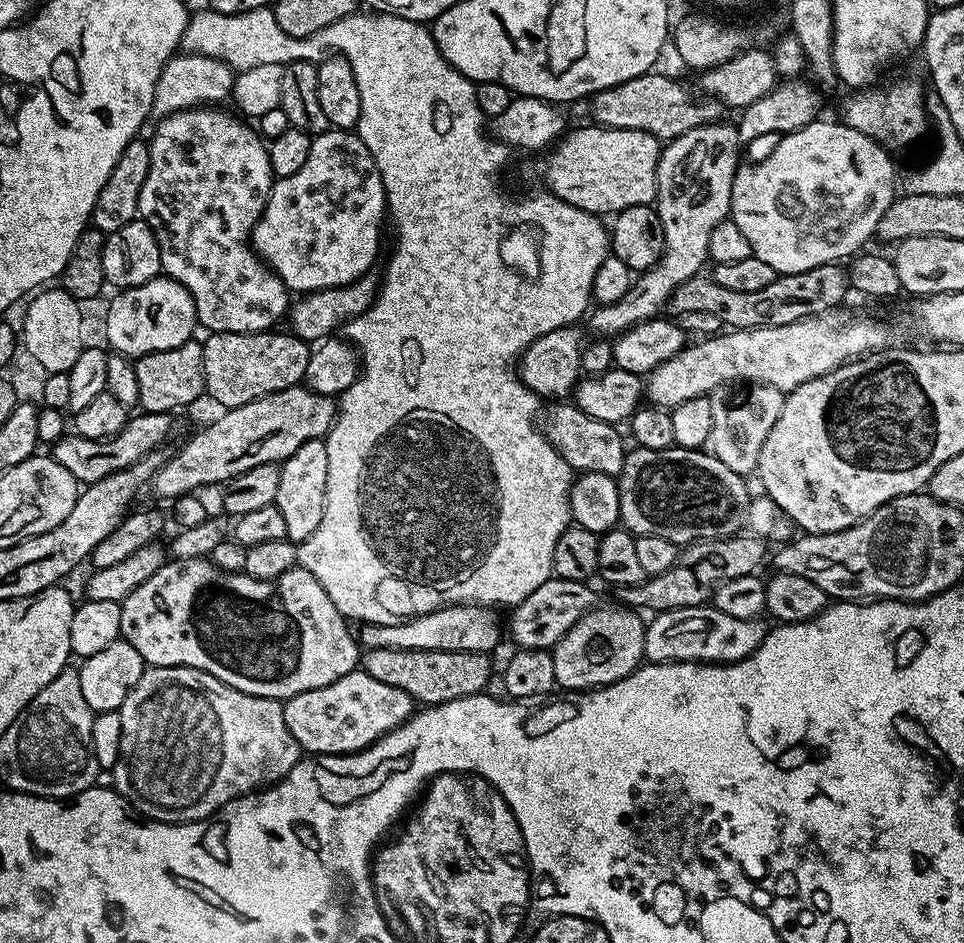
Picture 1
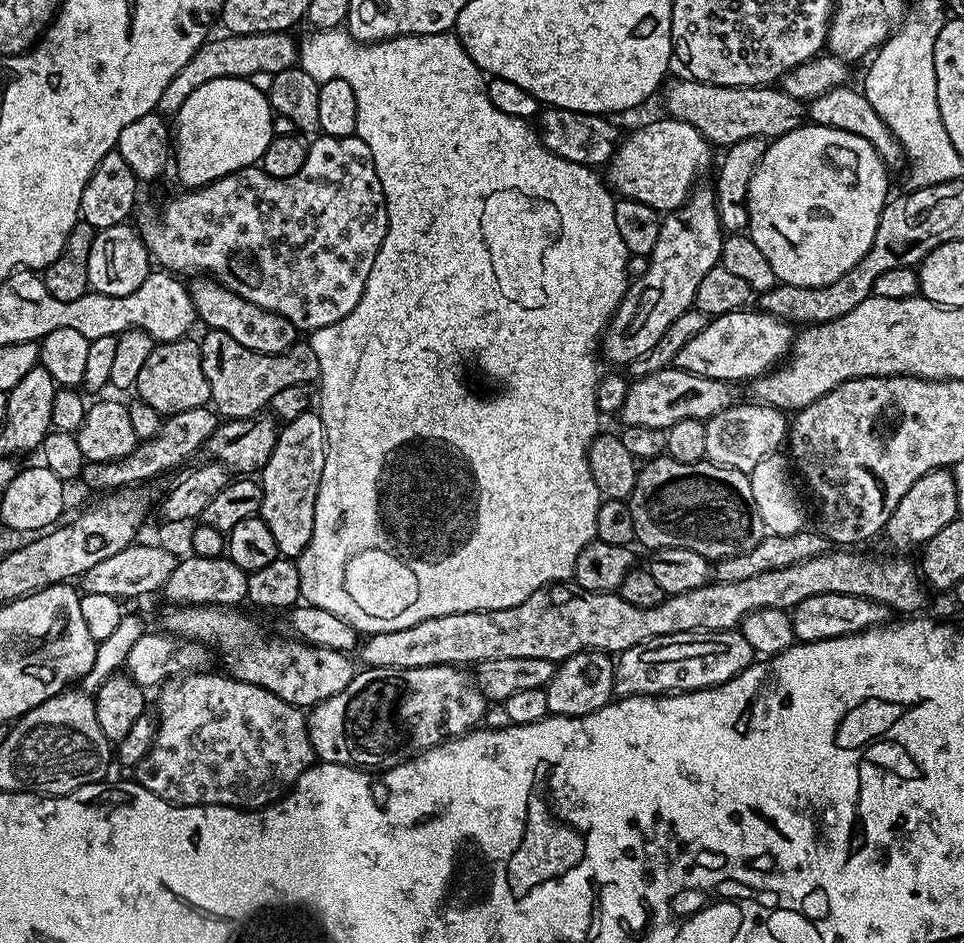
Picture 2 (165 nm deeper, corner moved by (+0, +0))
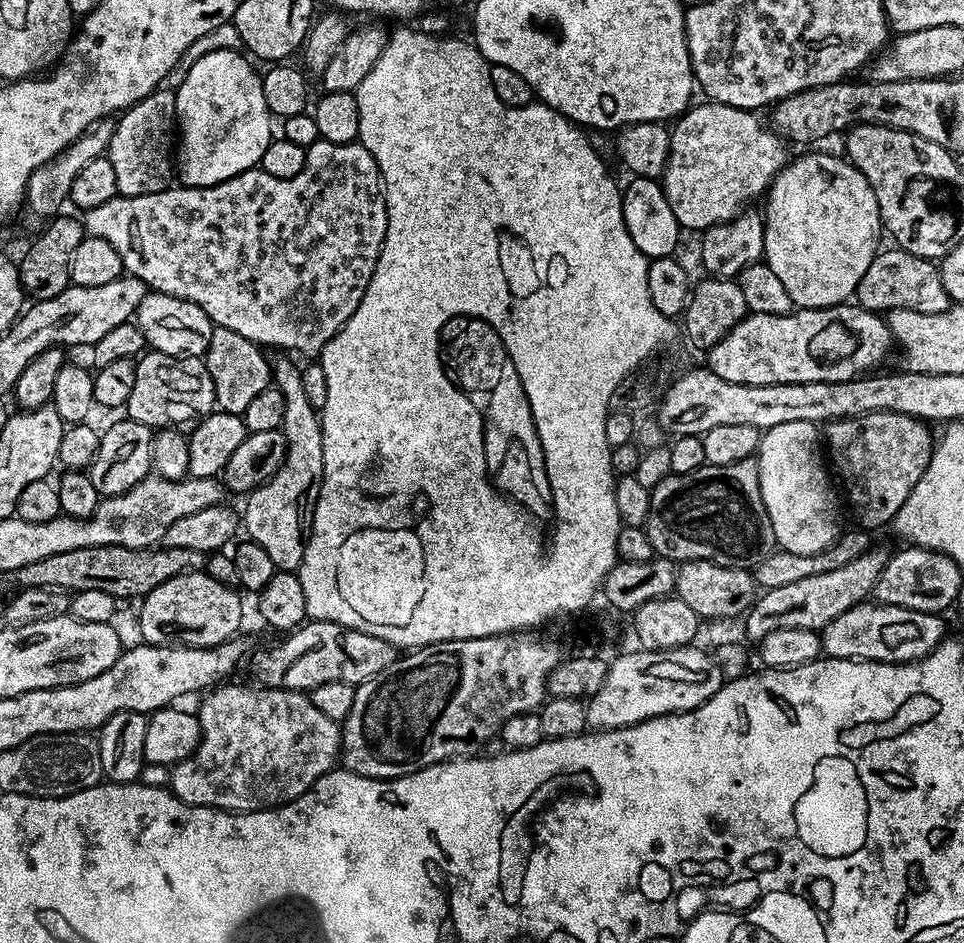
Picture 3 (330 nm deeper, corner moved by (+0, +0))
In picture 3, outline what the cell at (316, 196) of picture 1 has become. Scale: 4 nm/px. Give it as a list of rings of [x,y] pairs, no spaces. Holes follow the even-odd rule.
[[[318,139],[306,150],[302,174],[294,174],[294,178],[274,178],[255,166],[209,188],[170,186],[158,194],[141,196],[117,194],[110,198],[110,202],[102,202],[102,206],[87,209],[83,213],[82,223],[87,235],[106,238],[106,242],[110,242],[114,250],[118,250],[118,258],[122,258],[125,273],[140,278],[148,290],[170,294],[174,298],[182,298],[202,306],[202,310],[206,310],[215,327],[234,330],[234,334],[242,334],[242,338],[253,340],[255,344],[261,346],[269,344],[270,347],[276,348],[272,350],[287,350],[292,354],[297,354],[296,352],[318,354],[324,349],[326,342],[334,338],[334,334],[350,318],[350,314],[358,310],[358,302],[362,302],[362,294],[366,294],[366,286],[370,286],[370,278],[374,274],[386,238],[388,211],[380,171],[370,150],[366,150],[358,142],[335,144],[329,140]]]

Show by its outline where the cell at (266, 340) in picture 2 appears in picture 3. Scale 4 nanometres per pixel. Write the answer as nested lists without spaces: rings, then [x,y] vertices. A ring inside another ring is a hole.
[[[276,354],[270,360],[271,379],[286,402],[282,425],[286,438],[286,458],[282,466],[278,466],[274,478],[247,493],[244,512],[242,508],[242,528],[248,531],[247,539],[262,546],[266,554],[270,554],[274,566],[282,572],[296,572],[306,554],[308,536],[312,532],[312,515],[316,509],[320,483],[324,480],[320,413],[317,408],[310,406],[310,398],[306,398],[301,365],[296,365],[291,359],[295,360],[288,354]]]

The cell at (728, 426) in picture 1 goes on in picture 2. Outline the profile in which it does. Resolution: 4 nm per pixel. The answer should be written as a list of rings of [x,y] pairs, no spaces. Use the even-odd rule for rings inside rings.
[[[733,403],[731,408],[714,414],[706,422],[706,458],[710,463],[750,474],[758,462],[773,455],[779,449],[776,447],[785,443],[790,427],[789,417],[769,404],[751,403]]]

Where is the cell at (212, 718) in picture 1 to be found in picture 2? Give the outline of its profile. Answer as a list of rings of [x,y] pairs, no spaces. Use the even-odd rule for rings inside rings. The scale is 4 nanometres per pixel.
[[[201,671],[199,674],[188,674],[175,682],[168,682],[159,689],[160,697],[156,700],[156,736],[152,739],[152,745],[148,753],[136,763],[135,781],[150,794],[168,801],[170,804],[226,804],[233,808],[243,808],[245,810],[259,810],[268,807],[269,804],[275,804],[281,796],[285,795],[295,784],[296,779],[306,769],[312,767],[314,763],[314,753],[310,734],[308,733],[308,722],[305,713],[296,705],[270,694],[262,686],[254,686],[250,682],[233,680],[227,674],[215,676],[212,672]]]

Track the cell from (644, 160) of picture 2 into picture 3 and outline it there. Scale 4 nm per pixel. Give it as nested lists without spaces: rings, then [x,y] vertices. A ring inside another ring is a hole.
[[[715,102],[703,103],[693,103],[688,111],[671,125],[670,154],[662,177],[666,202],[670,202],[674,218],[678,218],[681,229],[693,228],[693,233],[696,234],[741,215],[745,207],[743,204],[754,199],[759,192],[760,195],[767,193],[773,178],[784,169],[790,159],[789,145],[777,132],[772,131],[765,121],[763,124],[756,117],[759,115],[755,111]]]

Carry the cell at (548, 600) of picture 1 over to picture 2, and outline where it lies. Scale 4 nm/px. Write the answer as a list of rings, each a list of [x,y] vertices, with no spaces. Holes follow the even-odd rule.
[[[829,550],[821,554],[818,558],[810,558],[806,562],[798,562],[794,566],[782,566],[782,570],[766,570],[763,574],[753,574],[750,578],[745,578],[742,582],[722,582],[716,580],[698,586],[698,590],[686,590],[686,594],[674,594],[673,596],[665,596],[664,601],[658,606],[650,606],[649,608],[639,608],[638,606],[630,606],[630,602],[626,602],[616,592],[591,592],[590,590],[582,590],[582,586],[578,586],[575,582],[561,582],[559,584],[547,584],[544,588],[534,590],[534,594],[530,594],[530,598],[526,598],[526,602],[518,602],[518,606],[510,606],[502,610],[486,610],[485,612],[463,612],[462,614],[442,614],[438,618],[426,618],[426,622],[418,622],[418,626],[406,626],[402,630],[390,630],[389,632],[373,632],[359,645],[358,655],[360,654],[361,665],[370,668],[393,668],[394,670],[414,670],[415,668],[425,668],[426,666],[442,666],[443,664],[451,664],[453,666],[475,666],[481,660],[497,660],[498,658],[546,658],[553,662],[559,662],[570,658],[579,652],[606,652],[609,654],[619,654],[630,650],[634,646],[638,646],[647,640],[653,640],[659,636],[666,634],[686,634],[687,632],[730,632],[739,629],[742,621],[747,618],[754,610],[762,610],[763,608],[782,608],[791,610],[798,606],[798,602],[802,602],[802,598],[810,598],[814,594],[826,594],[827,592],[837,592],[838,594],[850,594],[851,596],[861,596],[867,600],[877,600],[879,604],[885,604],[890,610],[896,608],[900,614],[916,614],[920,607],[924,604],[924,592],[926,593],[926,585],[922,579],[921,573],[918,571],[917,565],[912,564],[908,560],[864,560],[864,556],[860,550]]]

